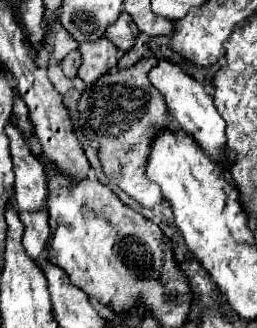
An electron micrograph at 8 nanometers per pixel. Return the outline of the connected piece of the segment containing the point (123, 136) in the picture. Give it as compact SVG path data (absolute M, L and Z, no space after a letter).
M144 57L132 67L112 69L102 75L94 85L88 85L76 105L74 131L82 135L100 135L98 159L102 163L104 175L128 193L134 201L144 207L154 207L162 201L158 185L146 179L144 163L150 151L150 137L154 127L168 127L166 103L162 93L150 83L148 71L156 65L154 57Z

